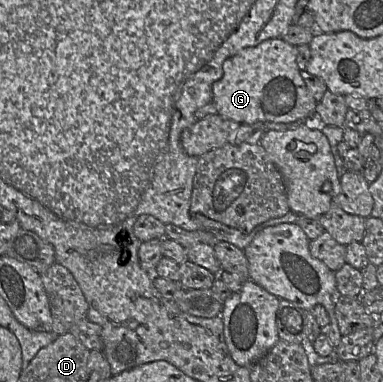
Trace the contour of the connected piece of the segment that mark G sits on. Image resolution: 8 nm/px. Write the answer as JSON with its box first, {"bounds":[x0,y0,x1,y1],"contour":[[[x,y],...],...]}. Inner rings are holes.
{"bounds":[212,38,317,124],"contour":[[[282,38],[262,41],[226,59],[222,77],[212,85],[212,103],[219,115],[239,124],[297,124],[312,120],[317,105],[296,63],[296,47]]]}

